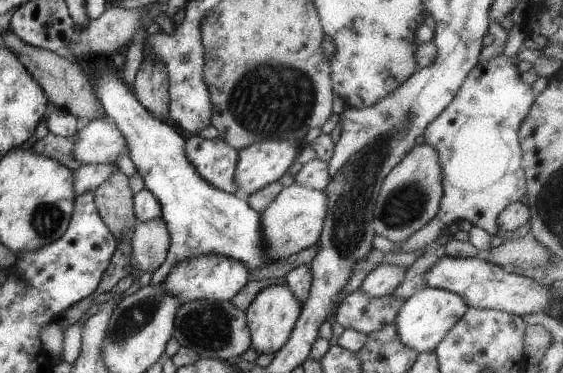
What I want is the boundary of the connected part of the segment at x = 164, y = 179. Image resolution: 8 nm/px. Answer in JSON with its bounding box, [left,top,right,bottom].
[93,59,277,285]

